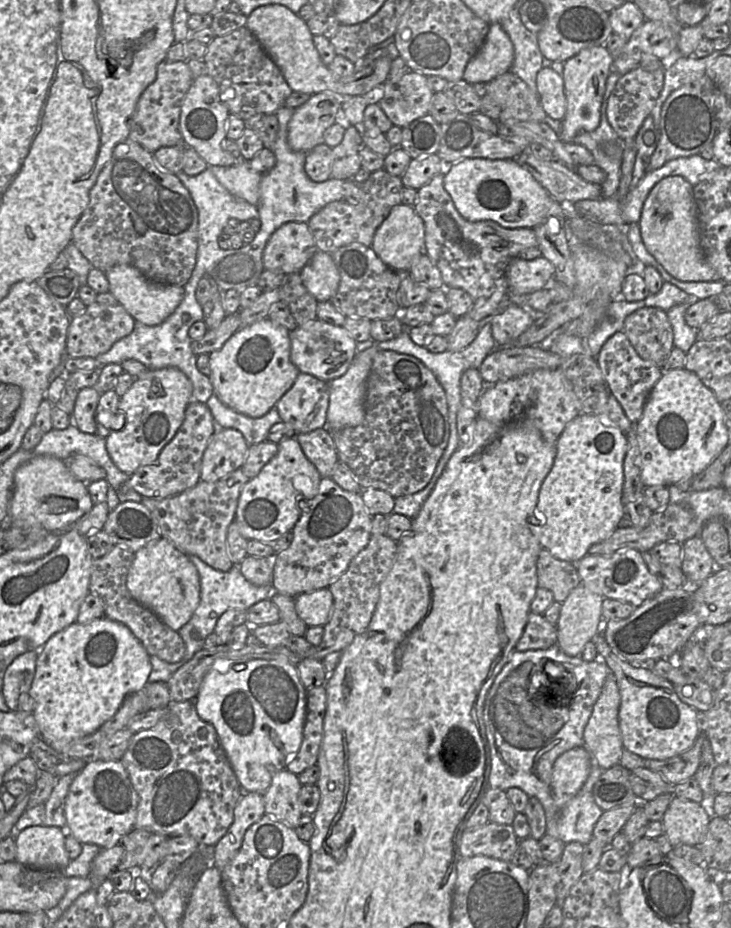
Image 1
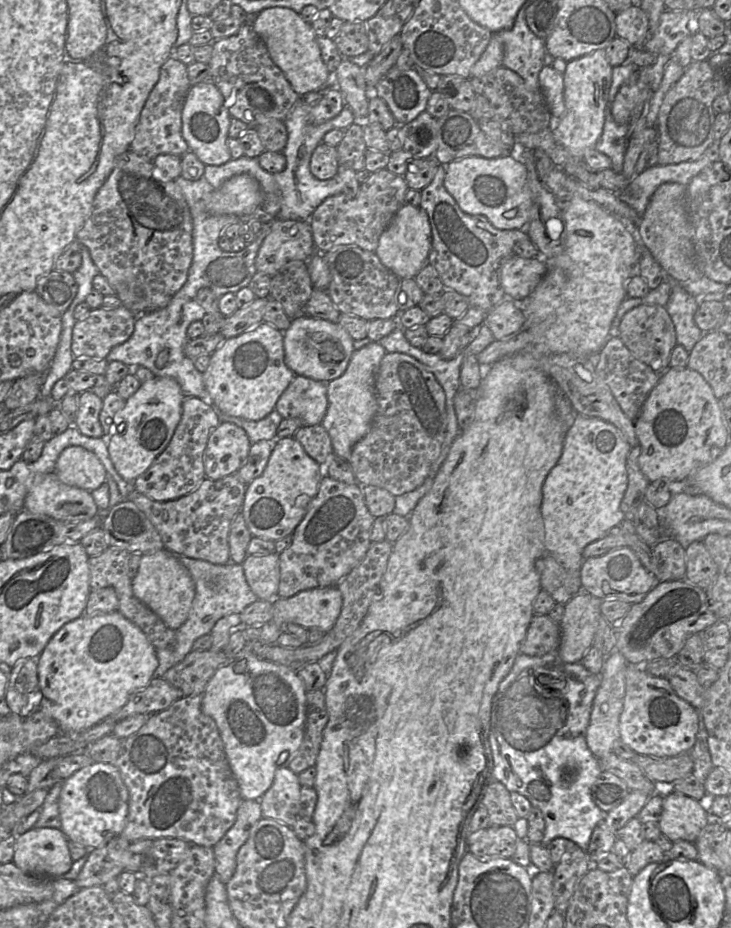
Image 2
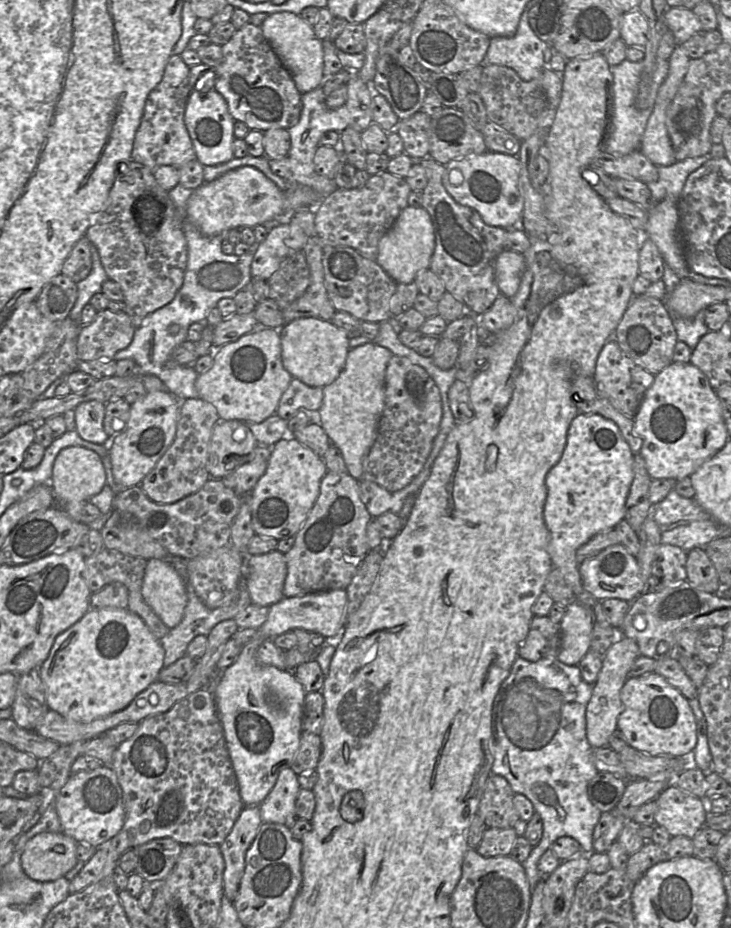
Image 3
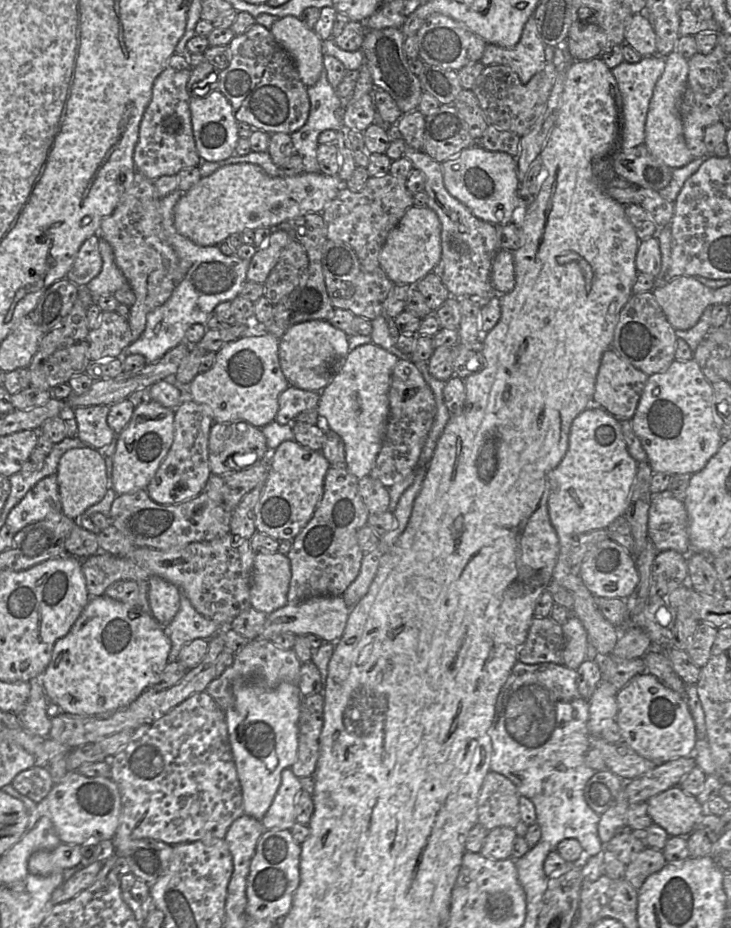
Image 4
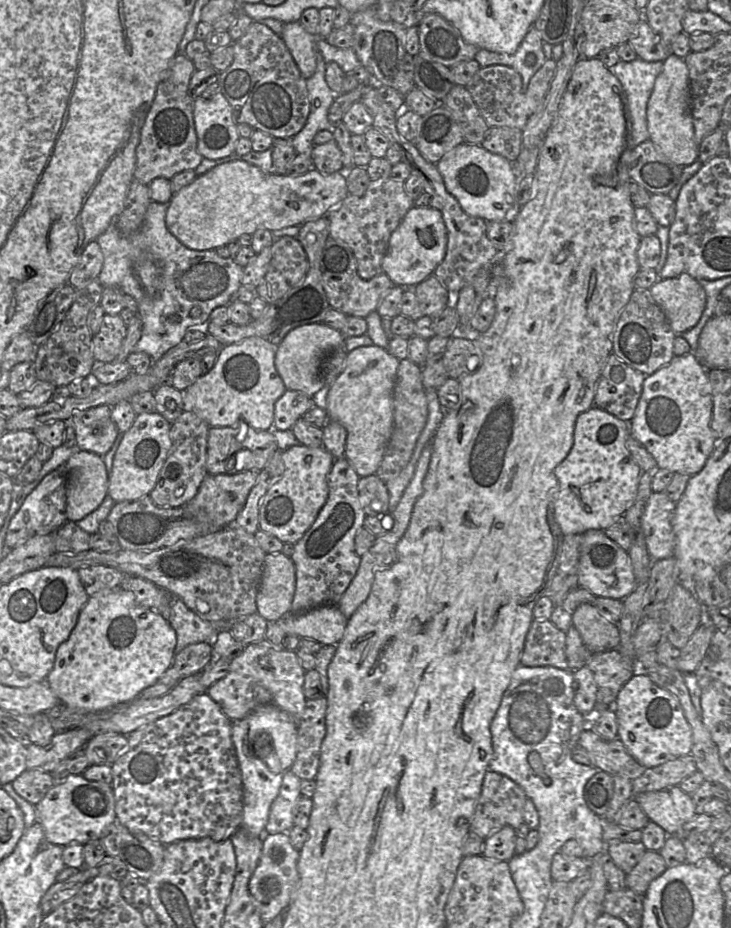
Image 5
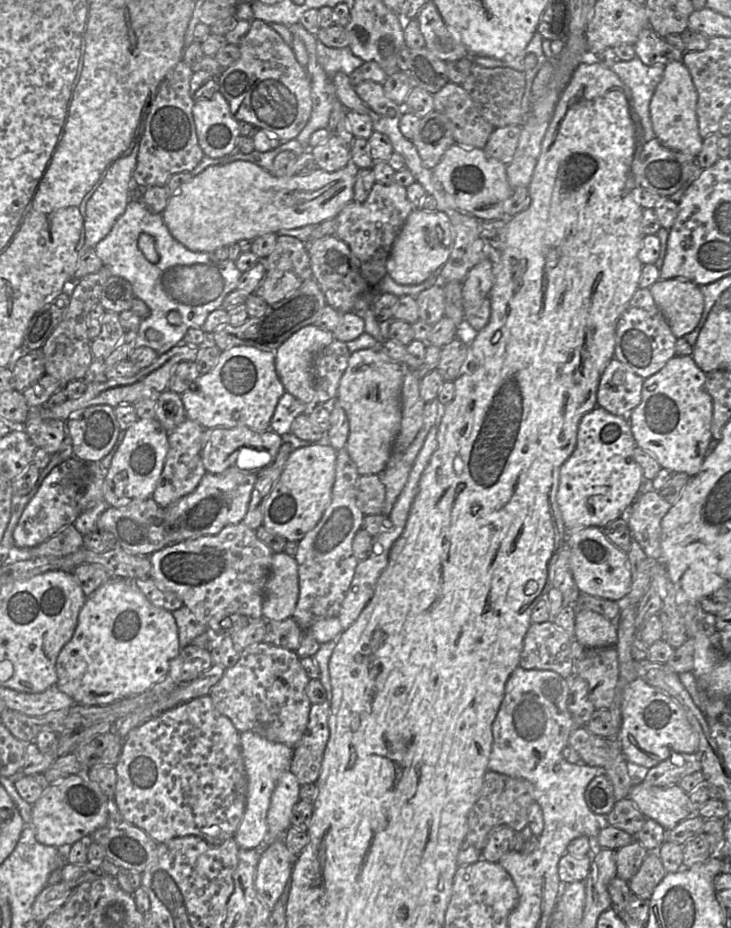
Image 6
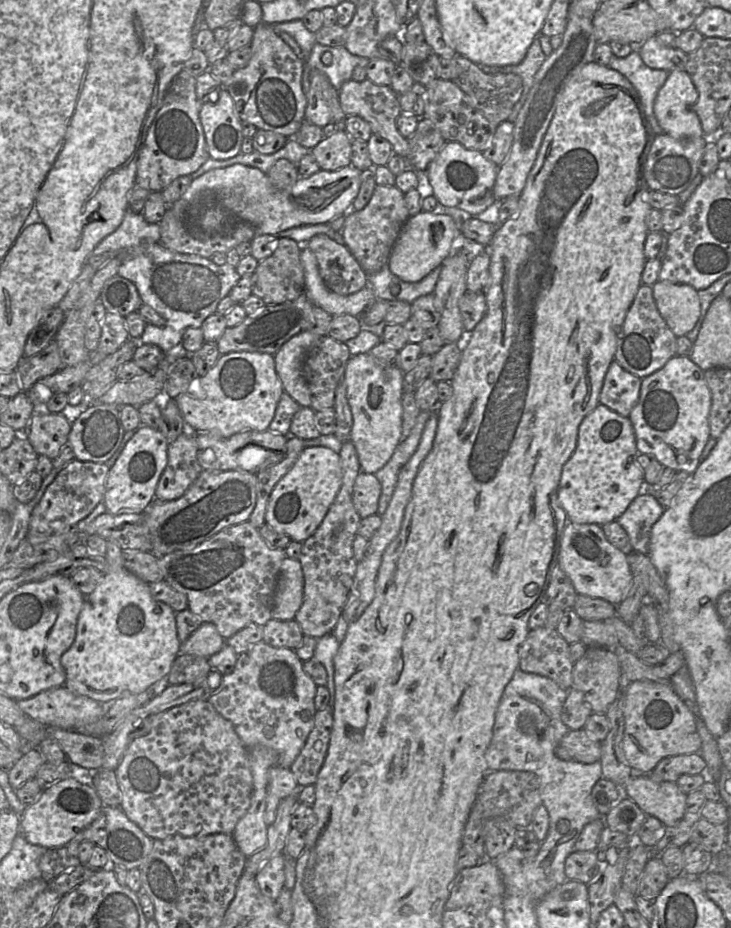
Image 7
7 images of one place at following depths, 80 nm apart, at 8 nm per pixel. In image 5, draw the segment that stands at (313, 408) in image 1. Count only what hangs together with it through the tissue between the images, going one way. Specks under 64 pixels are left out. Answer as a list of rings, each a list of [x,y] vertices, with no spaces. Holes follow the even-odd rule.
[[[286,389],[275,403],[273,429],[290,430],[313,406],[315,406],[315,398],[299,391]]]

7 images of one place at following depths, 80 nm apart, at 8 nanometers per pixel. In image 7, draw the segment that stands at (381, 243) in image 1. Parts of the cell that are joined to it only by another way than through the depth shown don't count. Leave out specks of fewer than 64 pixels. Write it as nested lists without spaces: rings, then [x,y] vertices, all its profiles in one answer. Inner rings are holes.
[[[421,211],[411,216],[403,225],[388,260],[390,271],[404,282],[418,282],[427,276],[451,254],[457,235],[457,224],[444,213]]]

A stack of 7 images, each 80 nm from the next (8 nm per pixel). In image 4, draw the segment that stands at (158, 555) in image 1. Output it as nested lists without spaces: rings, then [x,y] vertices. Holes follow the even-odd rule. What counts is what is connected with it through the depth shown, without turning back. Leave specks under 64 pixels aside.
[[[150,576],[147,598],[151,615],[162,626],[173,620],[180,607],[179,588],[158,576]]]

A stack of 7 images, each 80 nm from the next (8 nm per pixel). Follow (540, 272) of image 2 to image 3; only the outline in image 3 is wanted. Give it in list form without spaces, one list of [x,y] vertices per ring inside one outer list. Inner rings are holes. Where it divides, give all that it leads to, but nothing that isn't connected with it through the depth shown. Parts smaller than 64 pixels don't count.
[[[503,250],[495,260],[495,280],[501,294],[511,299],[518,292],[526,267],[523,254]]]

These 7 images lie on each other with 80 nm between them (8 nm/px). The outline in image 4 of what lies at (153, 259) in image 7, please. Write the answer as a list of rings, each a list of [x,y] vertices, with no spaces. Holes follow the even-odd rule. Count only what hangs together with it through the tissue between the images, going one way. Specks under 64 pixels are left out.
[[[175,190],[160,199],[164,239],[178,257],[178,285],[163,305],[147,314],[145,330],[124,349],[122,355],[143,355],[148,364],[157,362],[168,351],[185,342],[186,331],[191,325],[205,325],[214,308],[221,302],[231,302],[236,298],[247,281],[250,260],[234,254],[226,256],[218,245],[200,246],[178,233],[174,225],[174,207],[183,193]],[[99,238],[99,251],[102,257],[102,269],[86,287],[90,290],[96,303],[102,295],[113,295],[117,290],[129,288],[130,285],[117,266],[111,245],[103,238]]]

